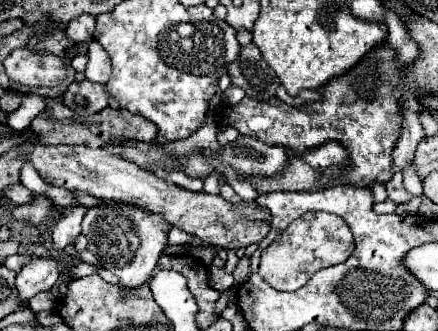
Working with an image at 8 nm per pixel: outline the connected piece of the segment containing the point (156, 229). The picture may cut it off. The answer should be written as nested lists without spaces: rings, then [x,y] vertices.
[[[102,204],[98,208],[90,208],[82,222],[82,234],[88,238],[88,250],[100,256],[100,264],[108,268],[120,278],[122,296],[144,286],[154,274],[156,262],[162,256],[166,246],[170,224],[162,216],[150,216],[150,212],[142,212],[130,204]]]

